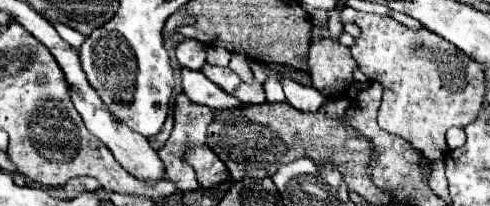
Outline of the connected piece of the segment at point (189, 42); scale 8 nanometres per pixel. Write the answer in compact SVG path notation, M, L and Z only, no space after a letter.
M184 39L176 45L176 59L182 67L198 71L206 61L206 47L196 39Z

